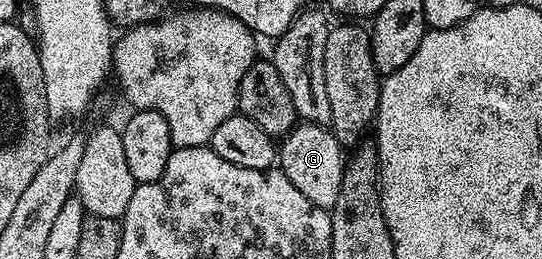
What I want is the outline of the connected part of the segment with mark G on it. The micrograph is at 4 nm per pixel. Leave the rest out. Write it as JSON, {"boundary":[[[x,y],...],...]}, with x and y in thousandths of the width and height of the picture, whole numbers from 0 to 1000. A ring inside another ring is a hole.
{"boundary":[[[546,471],[541,502],[520,525],[513,556],[511,645],[577,792],[605,819],[622,792],[622,745],[629,745],[629,683],[637,683],[640,614],[633,556],[622,544],[609,486]]]}

